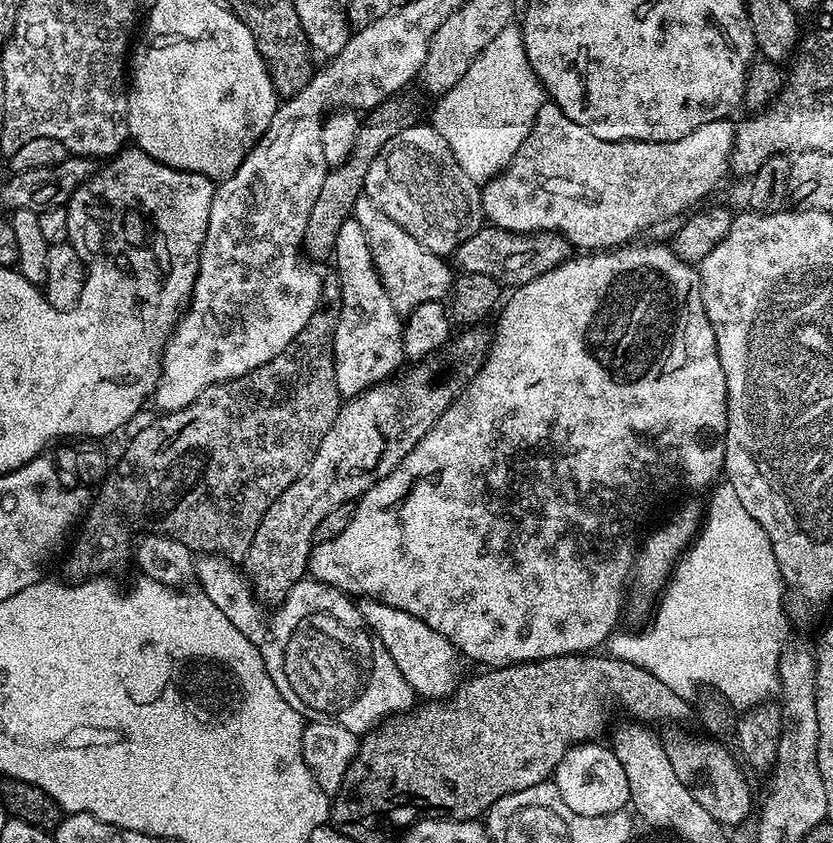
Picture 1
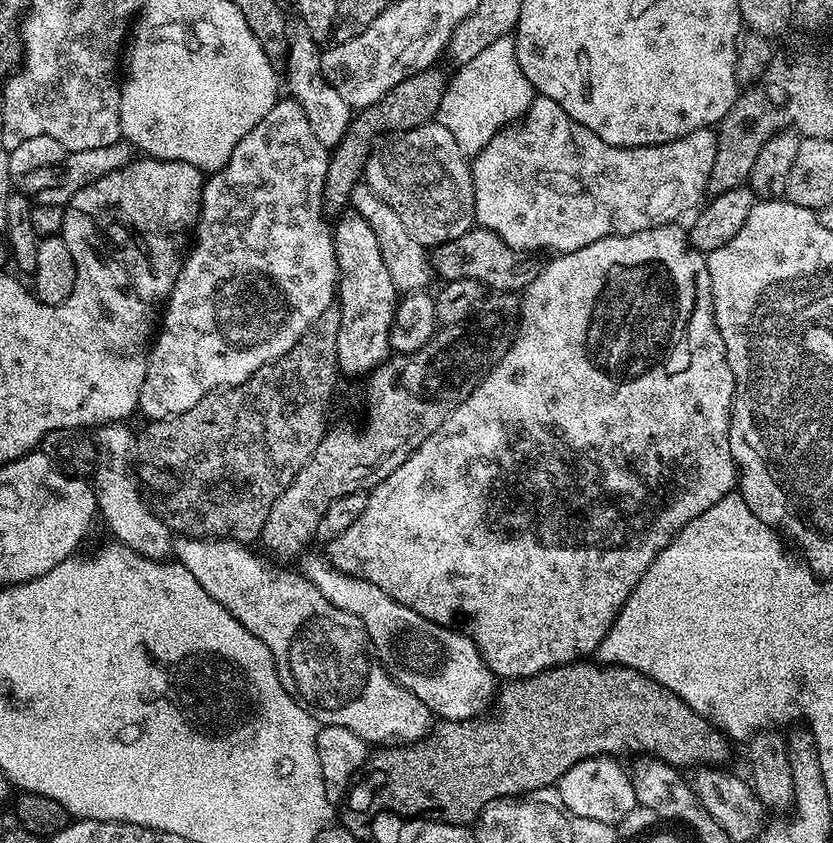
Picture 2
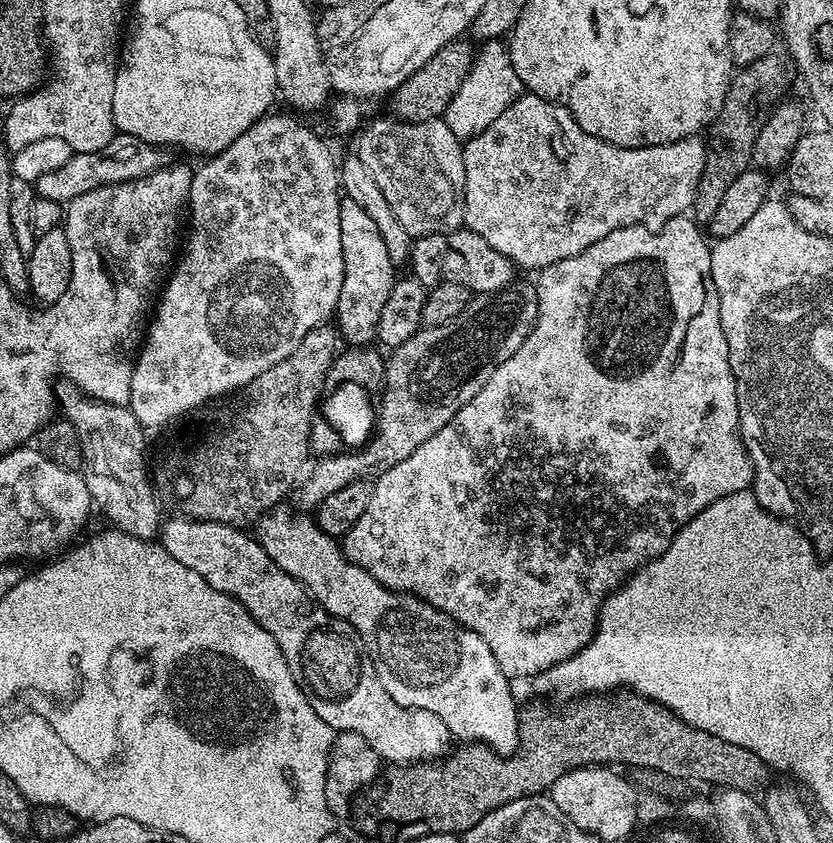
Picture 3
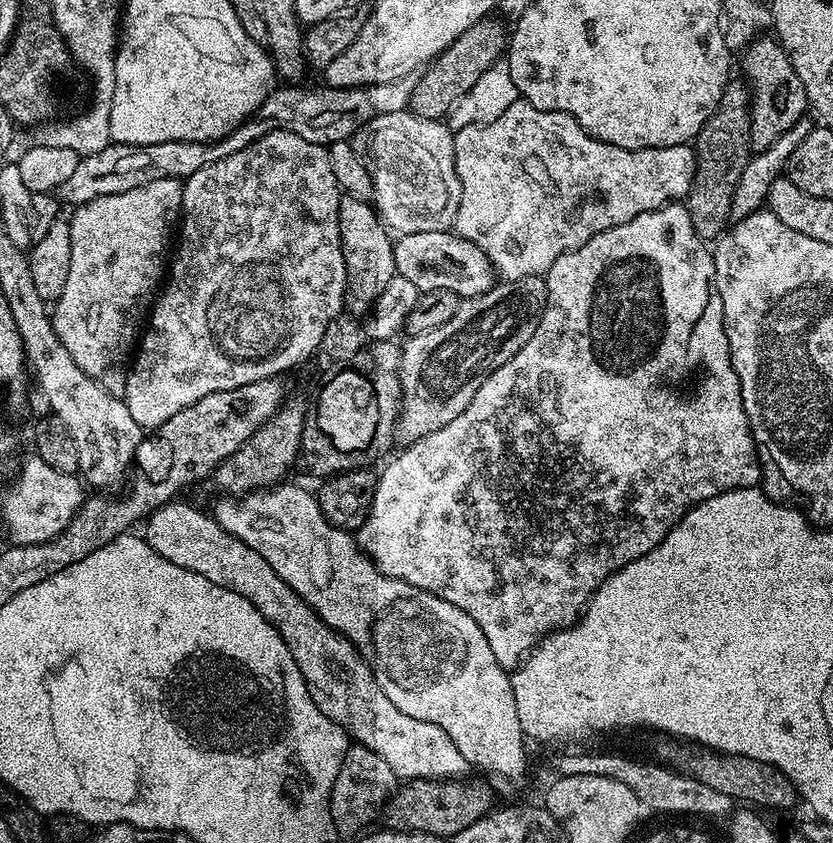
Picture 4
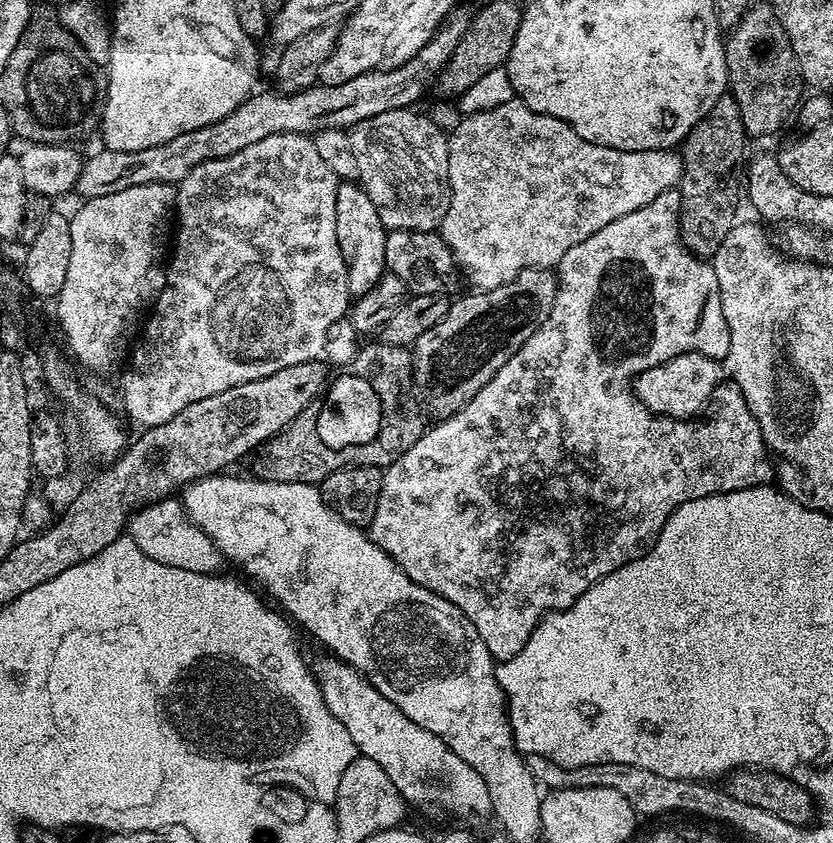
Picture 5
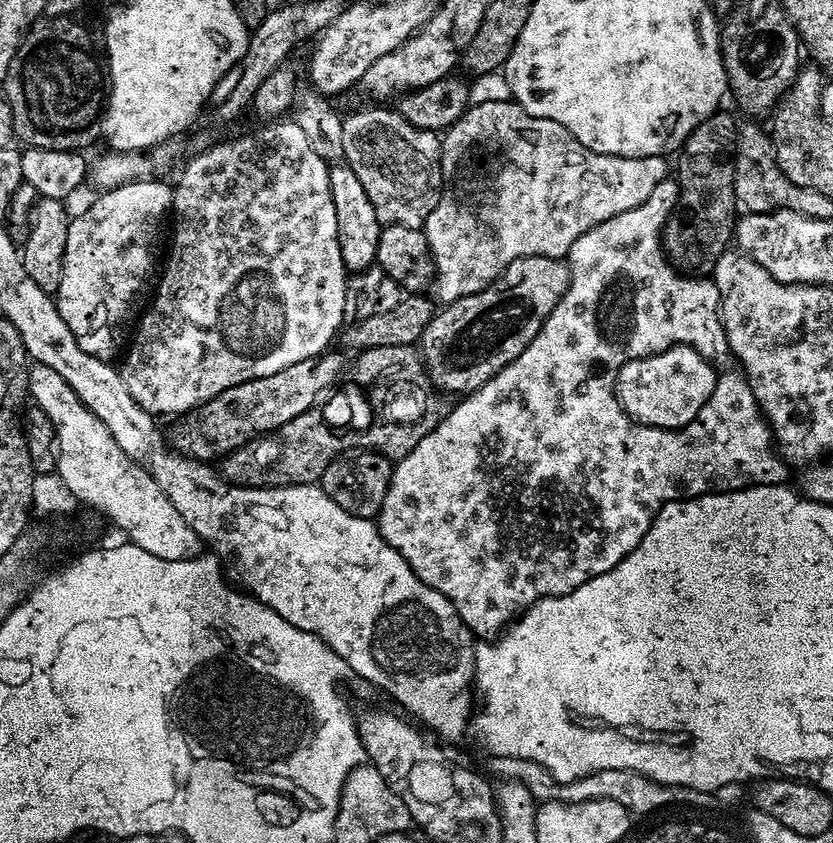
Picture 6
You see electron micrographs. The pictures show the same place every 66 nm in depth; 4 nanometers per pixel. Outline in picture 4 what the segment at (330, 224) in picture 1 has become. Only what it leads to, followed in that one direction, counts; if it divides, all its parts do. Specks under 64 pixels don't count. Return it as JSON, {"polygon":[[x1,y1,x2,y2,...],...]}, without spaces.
{"polygon":[[500,18,476,20,470,30,458,34,458,38,448,48,443,48,440,55,431,61,419,73,414,90,410,94,407,111,416,116,431,120,444,120,451,113,454,105,466,94,470,94,474,82,490,70,490,66,501,63,510,39,509,29,504,29,505,21]]}

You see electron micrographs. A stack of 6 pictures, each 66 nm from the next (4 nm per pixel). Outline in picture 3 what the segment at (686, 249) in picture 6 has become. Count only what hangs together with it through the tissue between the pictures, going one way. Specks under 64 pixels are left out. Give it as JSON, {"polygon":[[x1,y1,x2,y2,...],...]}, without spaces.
{"polygon":[[770,55,750,68,739,69,733,75,732,83,726,90,726,102,722,102,718,118,714,118,706,129,708,157,702,170,702,178,698,182,698,194,694,205,694,216,697,221,708,222,711,219,721,205,722,198,726,197,727,187,752,164,754,138,758,134,762,120,760,92,764,96,778,95,784,88,784,79,788,76,778,56]]}

